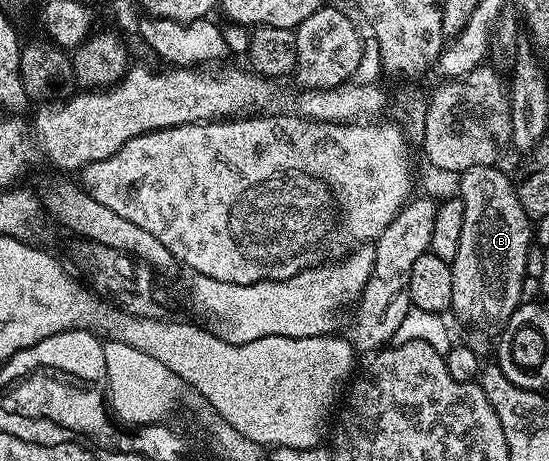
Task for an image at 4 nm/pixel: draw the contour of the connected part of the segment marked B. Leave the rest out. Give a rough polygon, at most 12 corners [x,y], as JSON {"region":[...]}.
{"region":[[460,173],[452,315],[494,329],[522,303],[531,221],[514,181]]}

